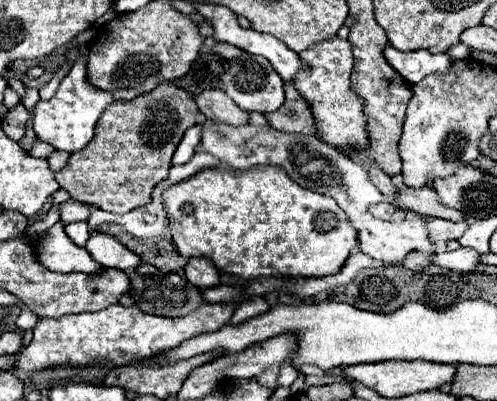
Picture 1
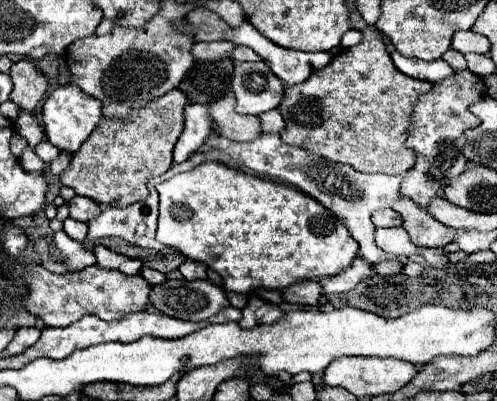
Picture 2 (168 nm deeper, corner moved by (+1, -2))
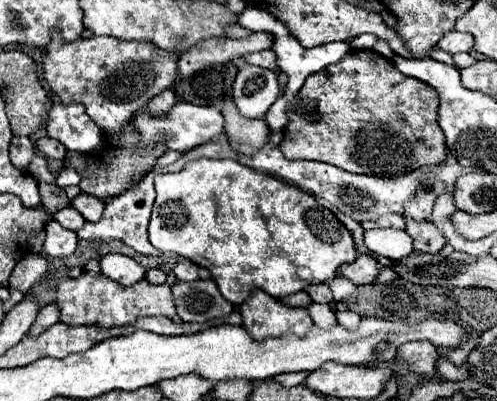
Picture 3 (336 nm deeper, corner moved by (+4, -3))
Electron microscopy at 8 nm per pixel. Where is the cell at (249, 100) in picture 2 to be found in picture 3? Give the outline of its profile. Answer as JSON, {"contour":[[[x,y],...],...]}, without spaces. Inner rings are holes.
{"contour":[[[246,65],[234,81],[234,103],[240,115],[248,119],[264,119],[270,105],[280,97],[278,77],[270,69]]]}

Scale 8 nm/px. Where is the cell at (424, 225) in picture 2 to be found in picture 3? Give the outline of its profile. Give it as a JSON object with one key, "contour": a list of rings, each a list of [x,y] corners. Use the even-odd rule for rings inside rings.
{"contour":[[[406,215],[404,219],[406,219],[406,233],[412,237],[416,251],[438,253],[444,247],[446,239],[432,221],[416,221],[416,219],[408,219]]]}

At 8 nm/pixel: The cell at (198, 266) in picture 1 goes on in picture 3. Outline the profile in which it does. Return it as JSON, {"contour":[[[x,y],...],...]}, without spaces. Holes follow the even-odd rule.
{"contour":[[[188,259],[176,263],[176,267],[172,271],[178,277],[178,281],[196,281],[198,279],[198,265]]]}

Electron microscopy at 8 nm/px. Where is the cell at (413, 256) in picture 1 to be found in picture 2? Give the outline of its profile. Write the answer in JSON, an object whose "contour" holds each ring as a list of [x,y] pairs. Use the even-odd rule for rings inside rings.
{"contour":[[[385,260],[385,262],[377,262],[373,264],[373,270],[379,274],[379,276],[393,276],[397,272],[401,272],[403,264],[399,260]]]}

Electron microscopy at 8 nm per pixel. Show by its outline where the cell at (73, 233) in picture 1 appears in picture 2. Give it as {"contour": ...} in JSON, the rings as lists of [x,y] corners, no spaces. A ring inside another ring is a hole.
{"contour":[[[67,218],[63,222],[63,230],[67,232],[69,238],[79,240],[79,242],[83,242],[85,236],[87,236],[87,224],[85,222],[79,222],[79,220],[73,220],[73,218]]]}

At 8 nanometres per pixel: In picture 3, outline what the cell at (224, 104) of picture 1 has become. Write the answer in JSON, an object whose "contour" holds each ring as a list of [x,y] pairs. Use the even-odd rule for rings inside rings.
{"contour":[[[232,99],[224,101],[222,115],[226,119],[224,133],[226,133],[234,151],[252,155],[268,141],[270,129],[266,125],[266,121],[264,119],[246,119],[246,117],[242,117]]]}

